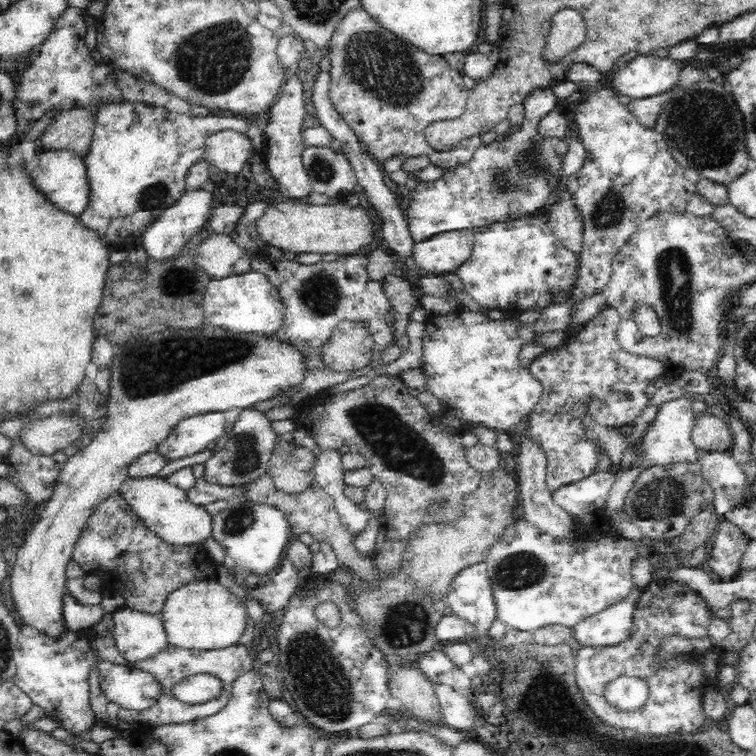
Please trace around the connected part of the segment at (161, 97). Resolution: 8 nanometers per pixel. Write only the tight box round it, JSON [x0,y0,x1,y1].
[18,5,226,132]

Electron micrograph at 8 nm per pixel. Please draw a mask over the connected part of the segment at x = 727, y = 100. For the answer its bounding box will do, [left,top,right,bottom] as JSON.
[653,76,752,185]

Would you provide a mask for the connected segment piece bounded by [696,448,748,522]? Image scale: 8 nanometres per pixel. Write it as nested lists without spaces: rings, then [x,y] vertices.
[[[697,448],[696,455],[698,455],[697,463],[700,464],[701,475],[710,486],[714,487],[716,496],[714,496],[712,509],[719,522],[729,510],[745,504],[745,488],[748,484],[746,473],[731,456],[730,450],[713,452],[712,449]]]

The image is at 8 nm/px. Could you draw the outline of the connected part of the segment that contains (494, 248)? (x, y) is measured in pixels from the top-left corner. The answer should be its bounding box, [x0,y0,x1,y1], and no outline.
[455,220,579,314]

